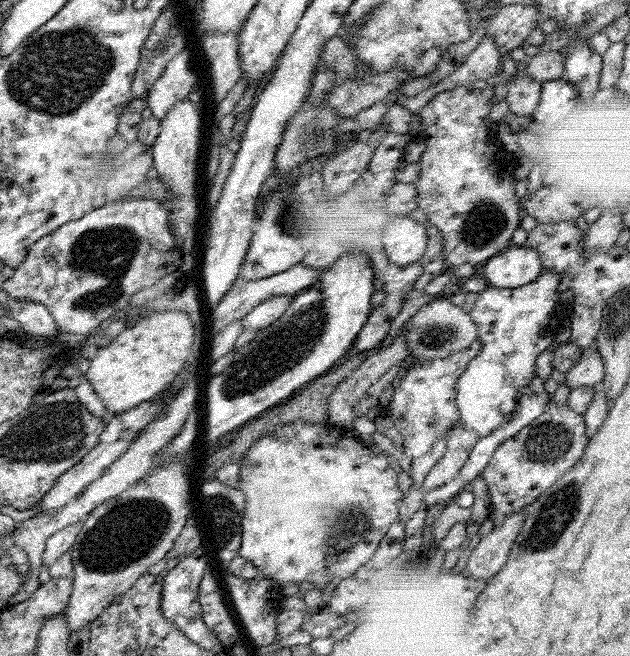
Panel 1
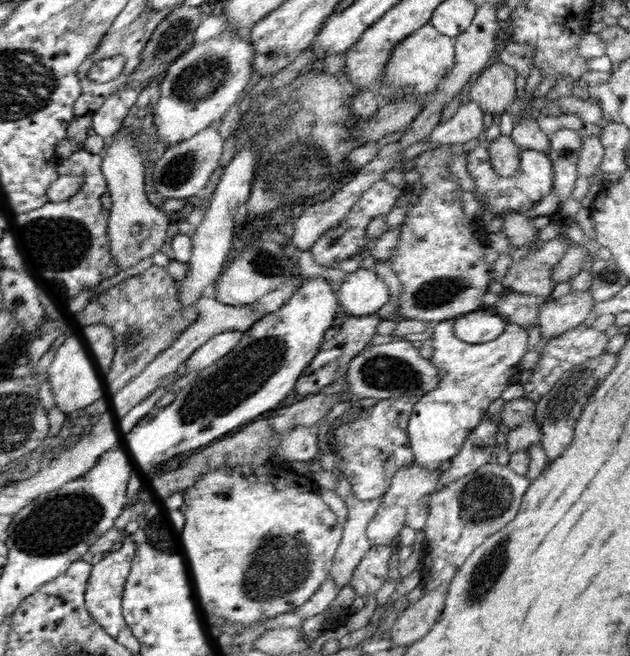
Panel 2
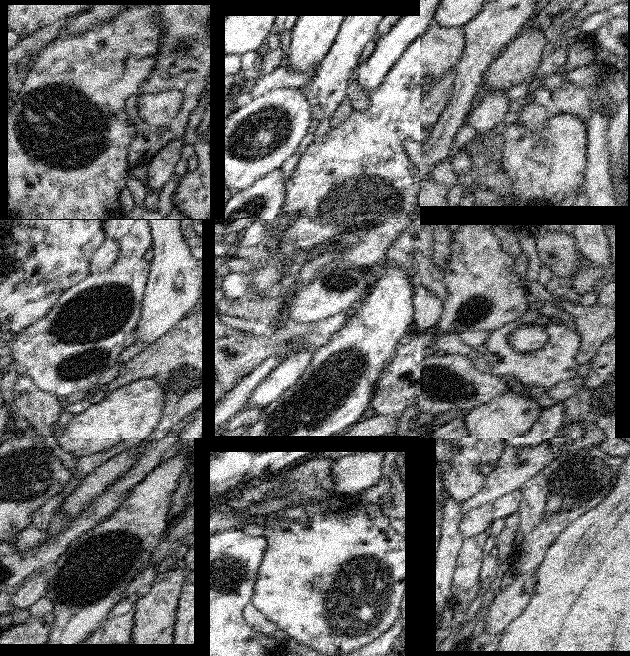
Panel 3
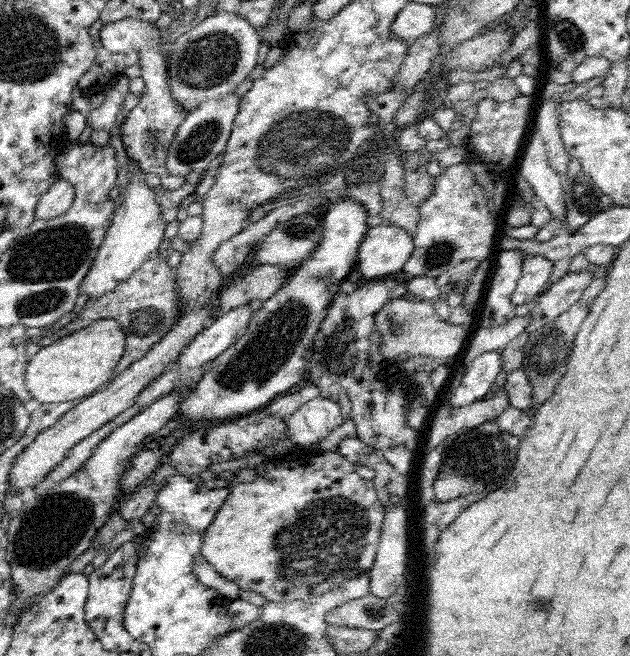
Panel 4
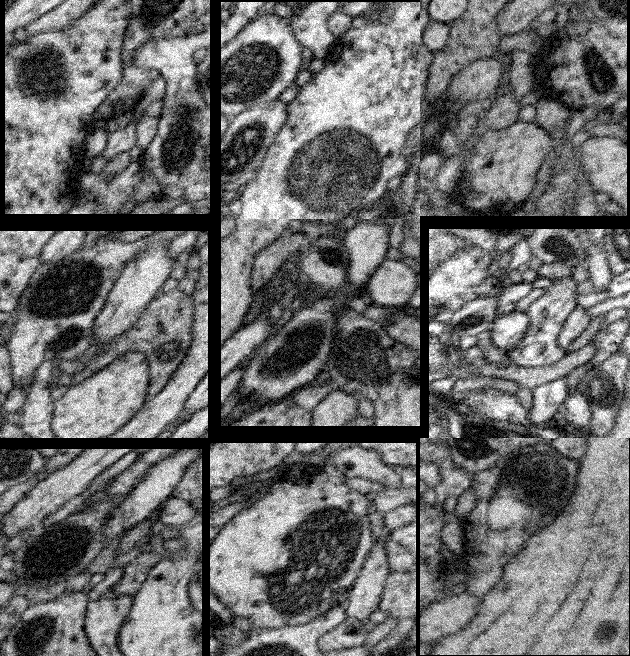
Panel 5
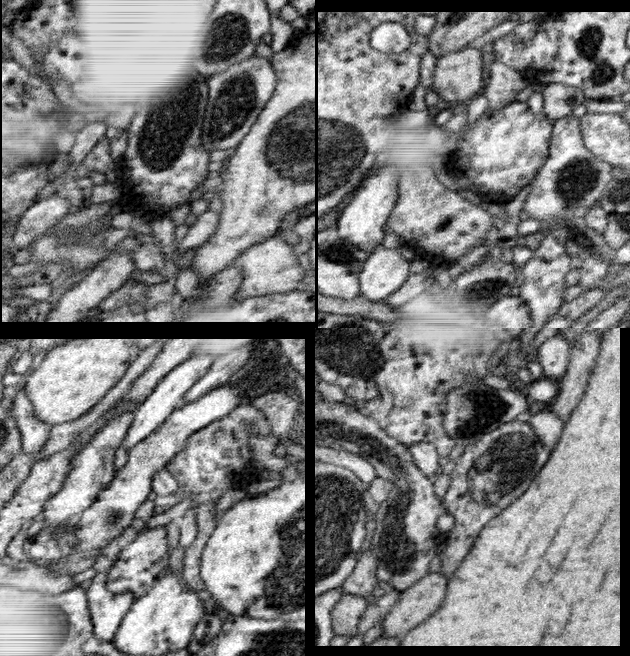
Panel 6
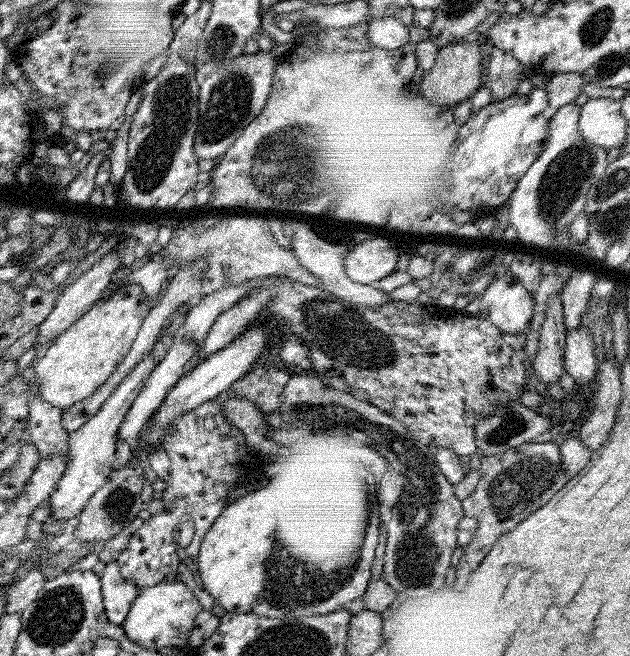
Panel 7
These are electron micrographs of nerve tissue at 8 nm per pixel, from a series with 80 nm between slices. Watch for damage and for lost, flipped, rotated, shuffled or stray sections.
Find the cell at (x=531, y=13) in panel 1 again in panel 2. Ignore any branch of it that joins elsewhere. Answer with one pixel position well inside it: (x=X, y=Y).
(x=494, y=89)

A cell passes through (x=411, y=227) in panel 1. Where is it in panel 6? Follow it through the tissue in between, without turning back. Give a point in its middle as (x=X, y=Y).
(x=385, y=273)

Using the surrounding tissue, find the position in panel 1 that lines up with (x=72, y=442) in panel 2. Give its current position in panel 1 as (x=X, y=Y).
(x=126, y=443)

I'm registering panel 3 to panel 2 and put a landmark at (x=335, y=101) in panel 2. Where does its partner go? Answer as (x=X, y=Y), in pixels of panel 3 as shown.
(x=378, y=144)

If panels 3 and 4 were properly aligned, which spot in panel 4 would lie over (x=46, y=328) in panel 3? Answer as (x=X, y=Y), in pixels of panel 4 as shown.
(x=0, y=266)

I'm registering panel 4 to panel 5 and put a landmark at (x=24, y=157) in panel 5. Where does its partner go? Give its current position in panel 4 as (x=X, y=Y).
(x=4, y=134)

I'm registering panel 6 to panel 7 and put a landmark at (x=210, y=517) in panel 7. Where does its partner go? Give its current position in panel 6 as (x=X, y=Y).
(x=209, y=527)

